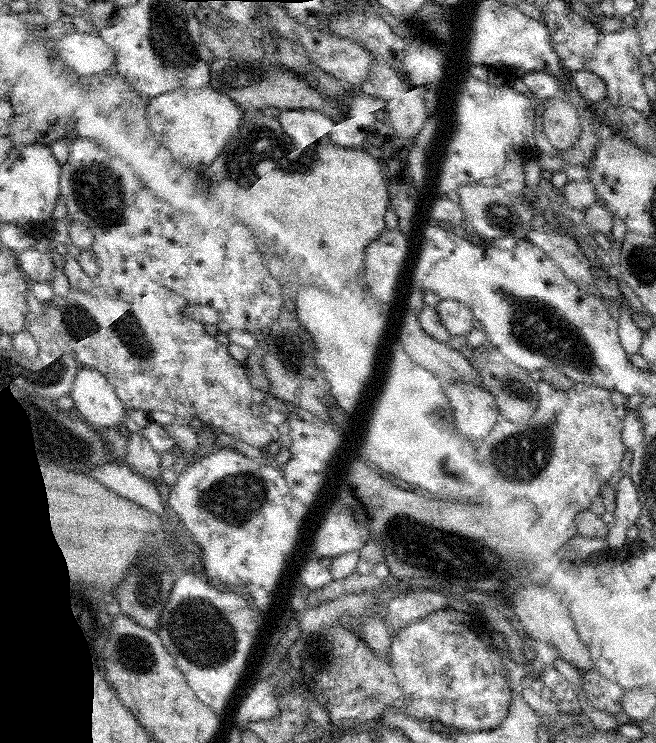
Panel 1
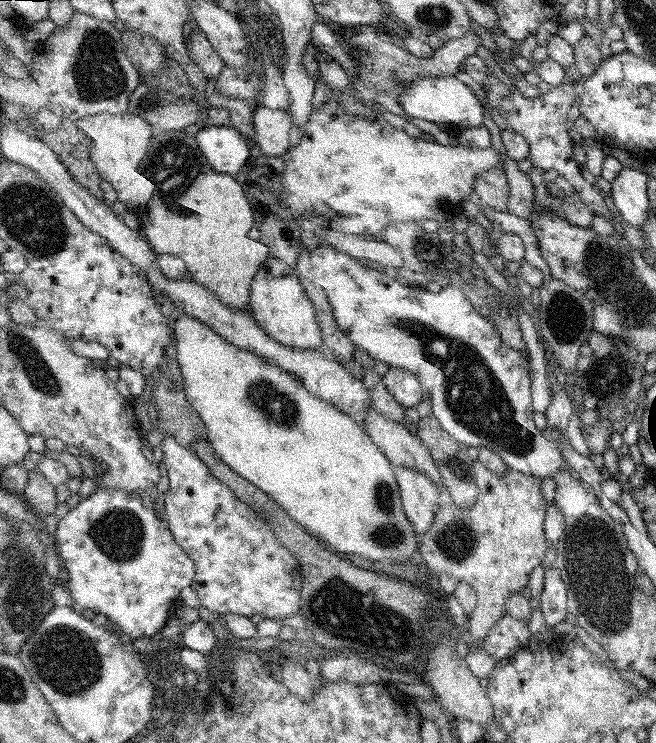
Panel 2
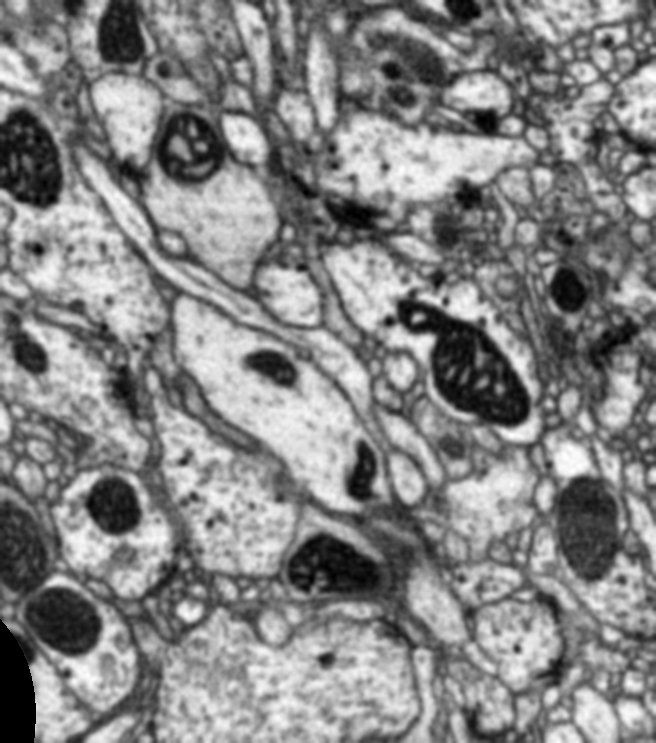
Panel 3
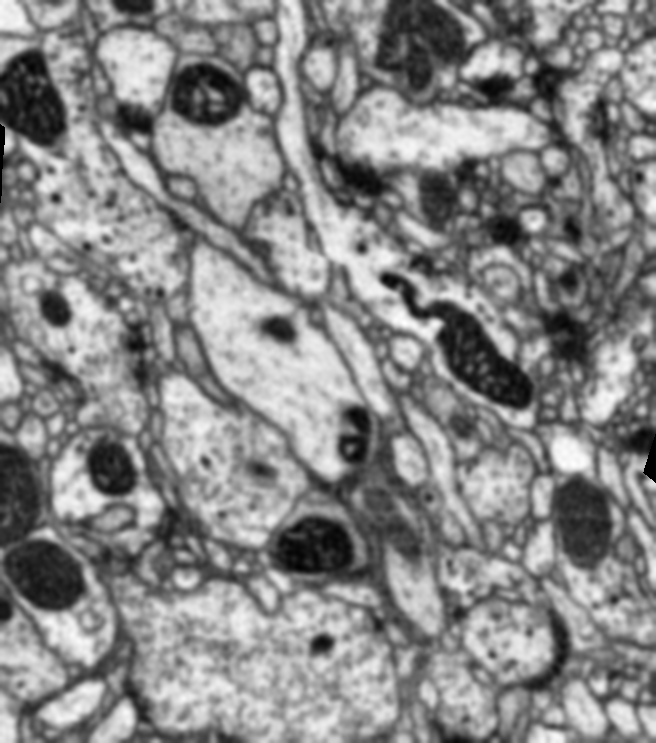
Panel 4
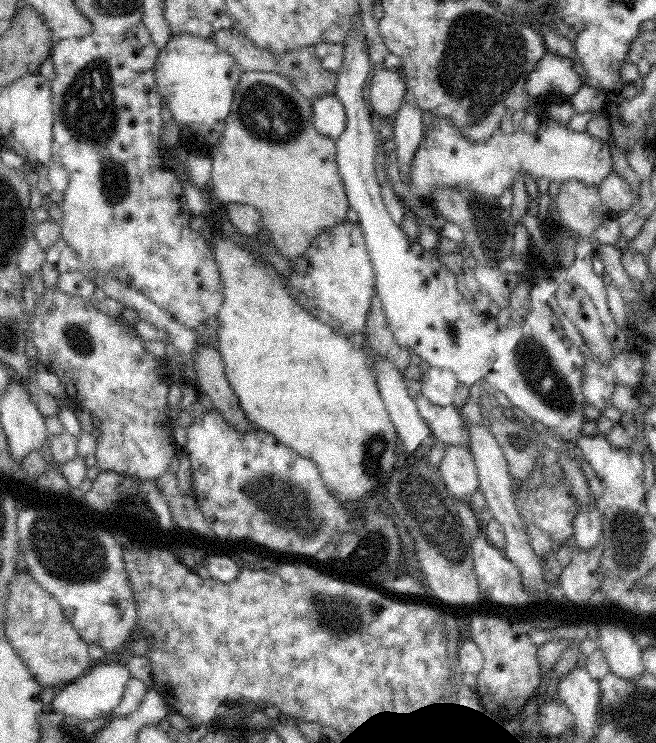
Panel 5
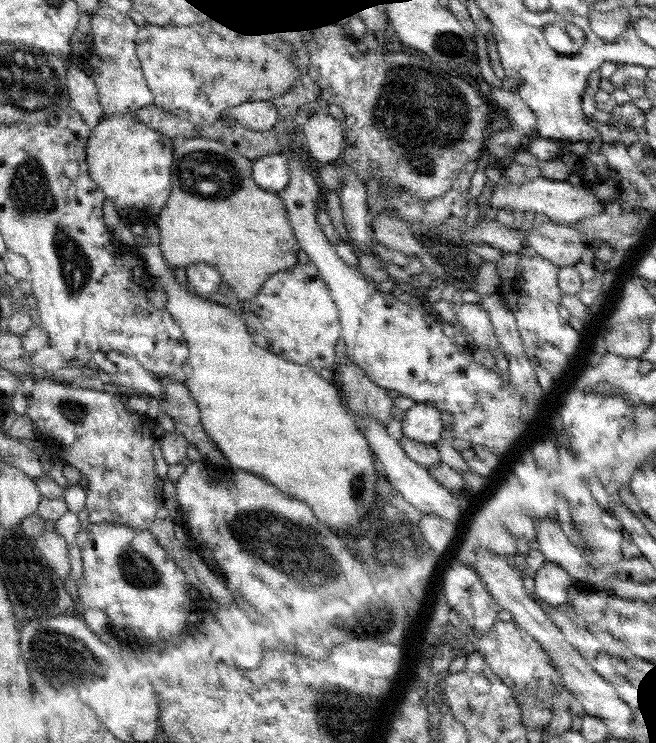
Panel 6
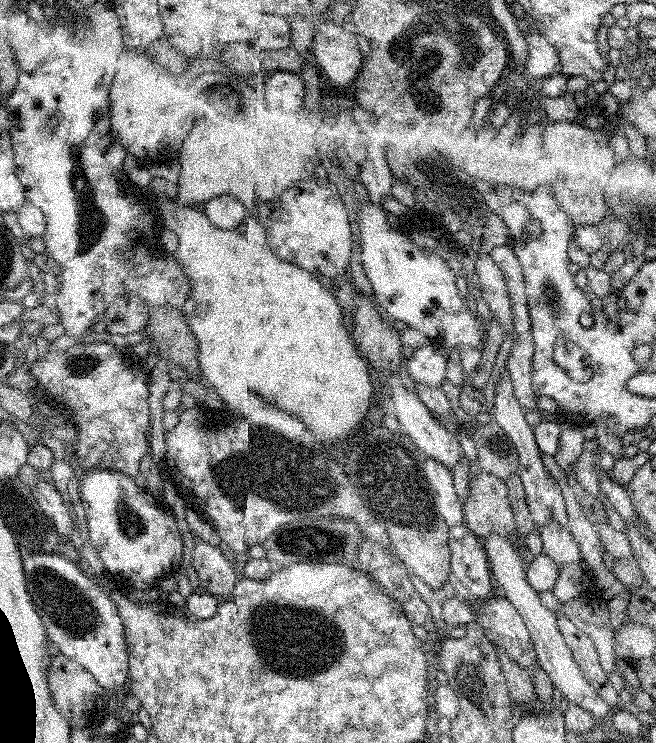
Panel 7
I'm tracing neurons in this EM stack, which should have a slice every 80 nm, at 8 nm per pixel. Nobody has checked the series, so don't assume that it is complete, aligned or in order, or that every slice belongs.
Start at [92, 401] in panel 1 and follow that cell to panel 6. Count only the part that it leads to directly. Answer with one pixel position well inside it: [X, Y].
[16, 496]

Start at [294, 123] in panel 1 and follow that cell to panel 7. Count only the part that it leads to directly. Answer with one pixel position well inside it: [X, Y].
[288, 90]

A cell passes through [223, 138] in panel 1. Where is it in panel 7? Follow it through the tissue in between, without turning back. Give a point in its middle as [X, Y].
[156, 105]

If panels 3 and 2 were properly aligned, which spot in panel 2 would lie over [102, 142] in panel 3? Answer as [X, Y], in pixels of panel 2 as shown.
[103, 192]

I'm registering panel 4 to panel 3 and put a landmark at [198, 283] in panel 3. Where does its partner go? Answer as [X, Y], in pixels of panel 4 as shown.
[221, 238]

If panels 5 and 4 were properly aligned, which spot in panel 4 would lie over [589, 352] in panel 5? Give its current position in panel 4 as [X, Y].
[517, 327]

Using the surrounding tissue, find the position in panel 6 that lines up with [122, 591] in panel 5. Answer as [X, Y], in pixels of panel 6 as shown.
[152, 692]

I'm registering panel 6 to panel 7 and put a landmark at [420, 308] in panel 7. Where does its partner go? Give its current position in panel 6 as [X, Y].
[414, 375]

